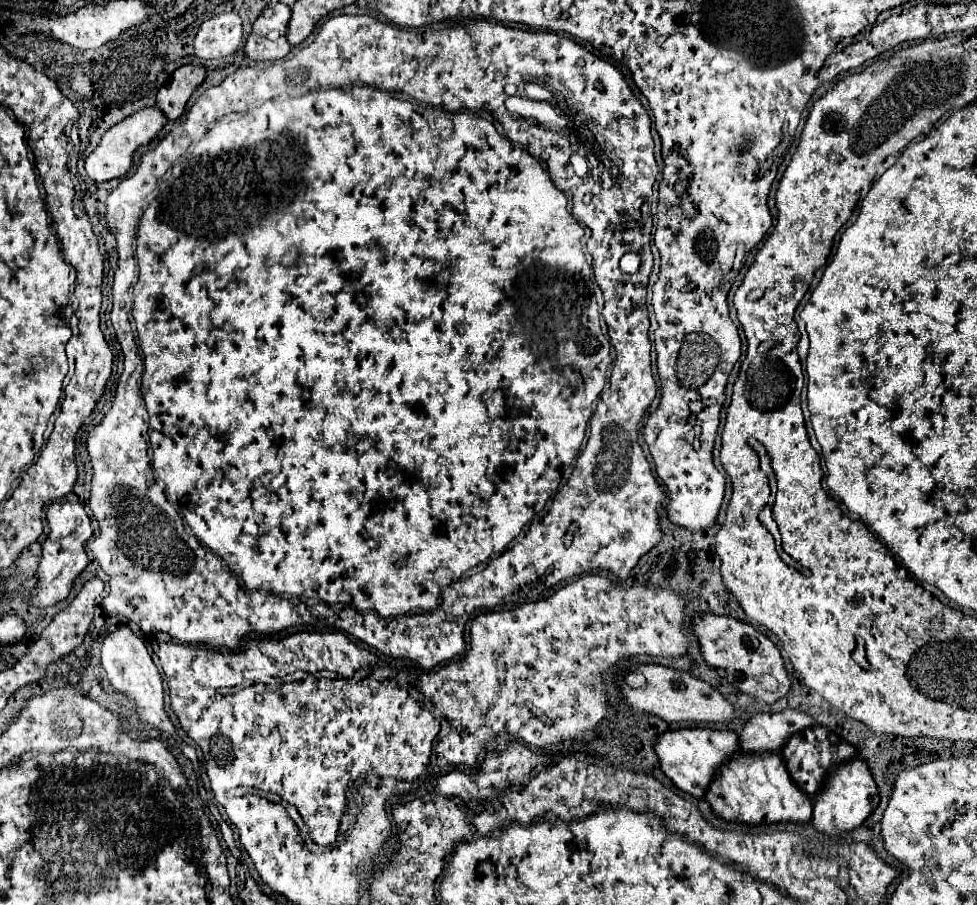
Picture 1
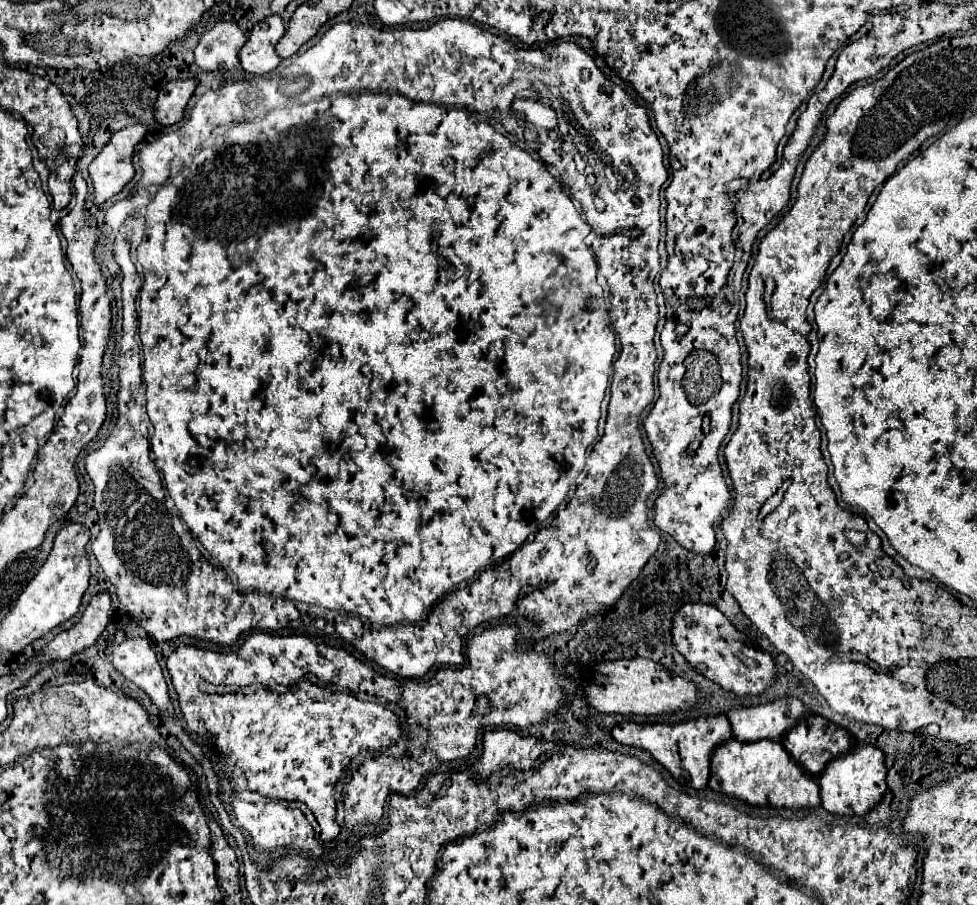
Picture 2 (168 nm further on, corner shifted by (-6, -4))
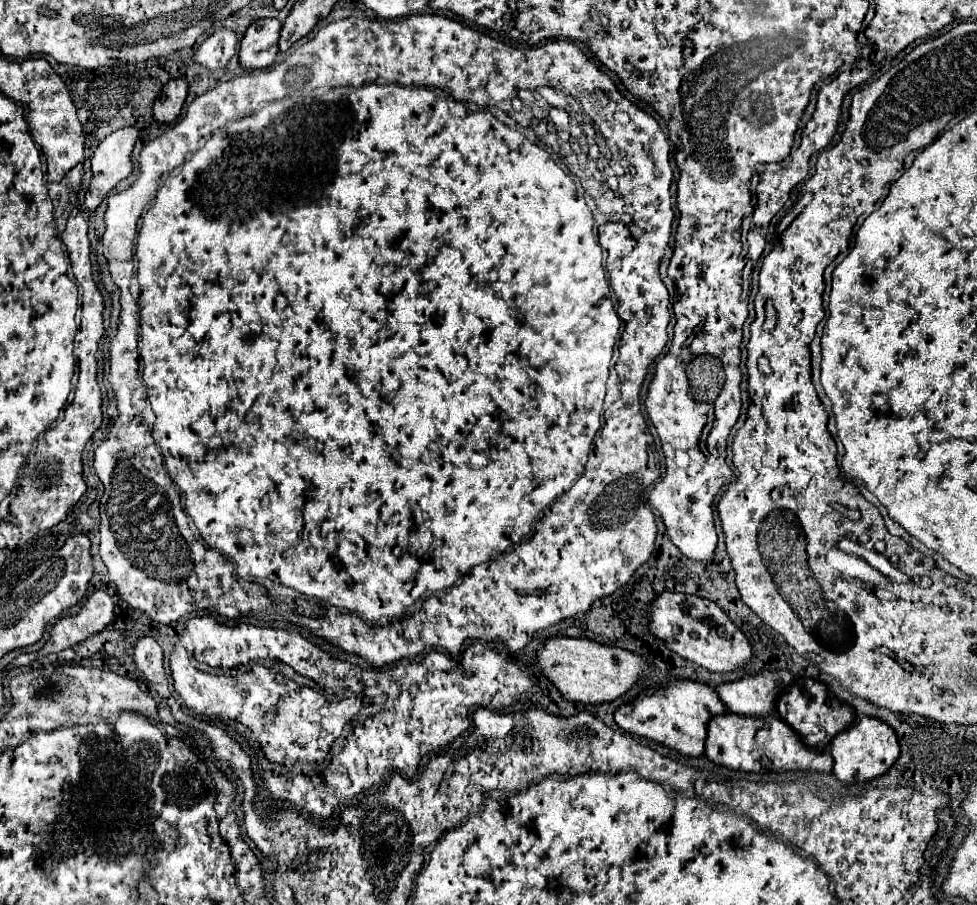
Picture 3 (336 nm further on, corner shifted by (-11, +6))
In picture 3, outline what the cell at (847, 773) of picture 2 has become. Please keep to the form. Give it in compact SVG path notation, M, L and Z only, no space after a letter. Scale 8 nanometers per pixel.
M866 716L858 720L854 726L850 726L846 732L840 732L838 736L834 736L834 740L830 742L830 752L834 758L834 768L832 768L834 776L844 786L854 786L886 774L890 766L898 760L900 748L898 748L894 730L888 724Z

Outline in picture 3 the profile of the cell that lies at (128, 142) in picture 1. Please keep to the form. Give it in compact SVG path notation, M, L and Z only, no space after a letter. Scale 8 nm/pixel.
M134 126L120 128L106 136L92 156L92 184L86 192L86 208L96 210L98 204L132 172L132 148L140 132Z

